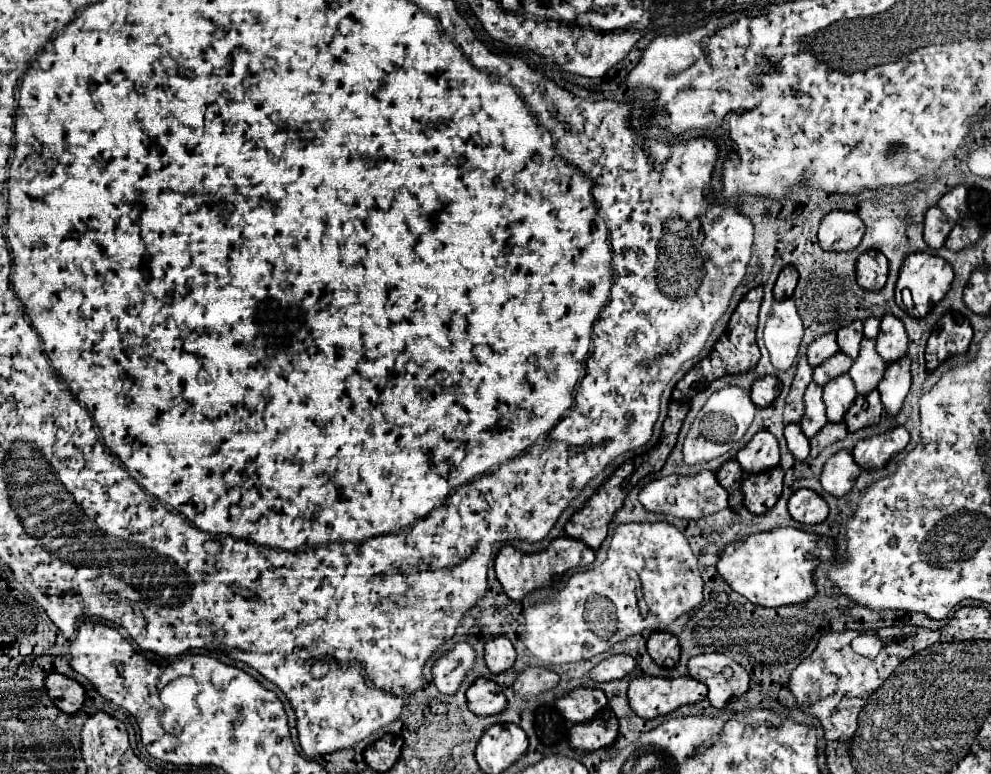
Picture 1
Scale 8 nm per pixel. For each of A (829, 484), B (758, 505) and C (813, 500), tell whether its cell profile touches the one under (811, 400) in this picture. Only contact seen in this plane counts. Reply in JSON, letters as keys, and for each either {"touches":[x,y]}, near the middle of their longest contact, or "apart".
{"A":"apart","B":"apart","C":"apart"}

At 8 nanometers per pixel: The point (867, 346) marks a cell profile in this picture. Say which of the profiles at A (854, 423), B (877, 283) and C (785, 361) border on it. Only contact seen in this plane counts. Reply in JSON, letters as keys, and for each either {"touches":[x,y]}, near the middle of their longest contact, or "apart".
{"A":{"touches":[867,394]},"B":"apart","C":"apart"}

